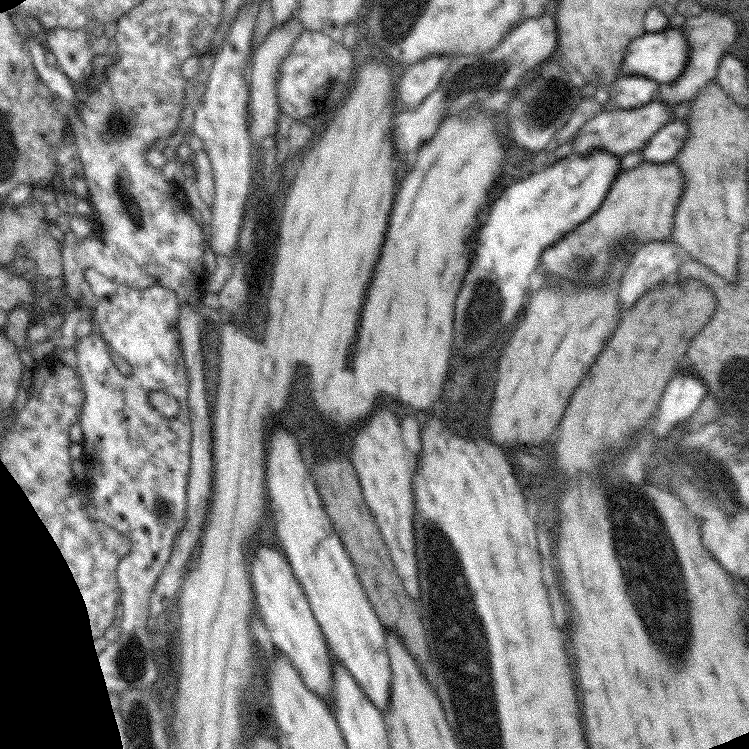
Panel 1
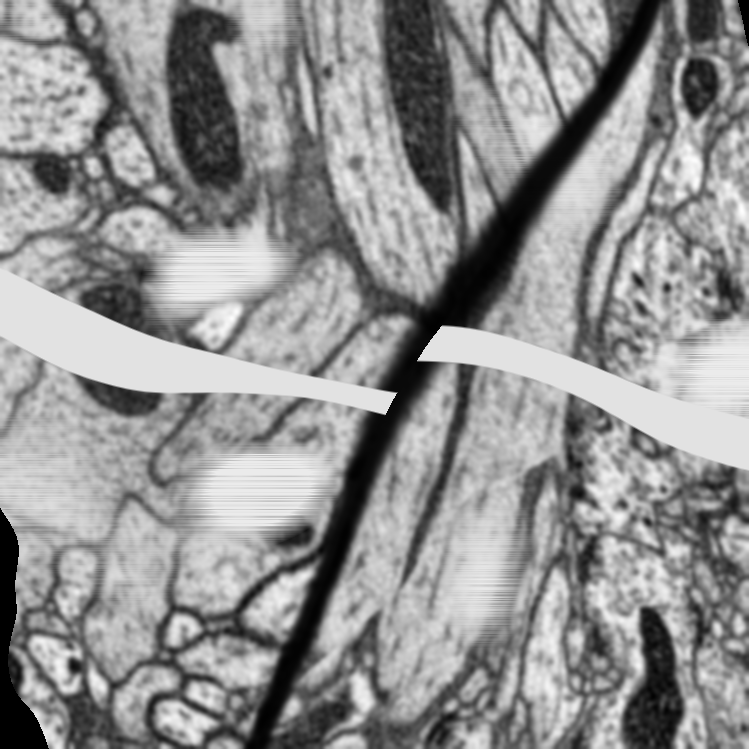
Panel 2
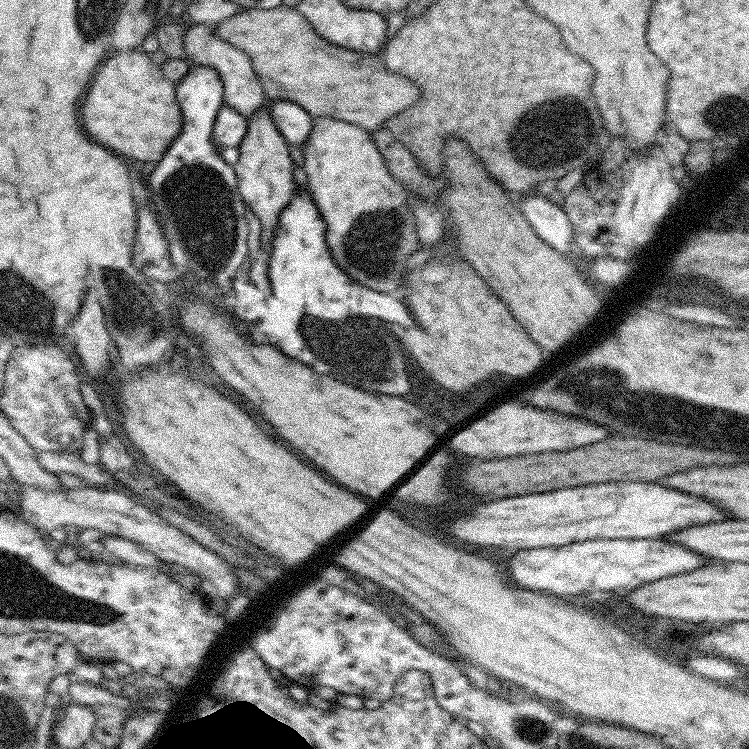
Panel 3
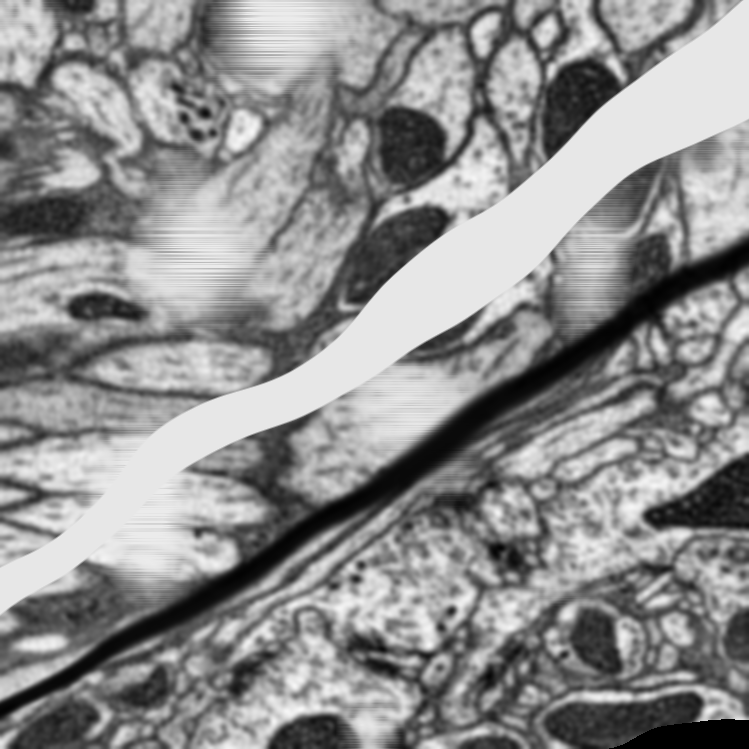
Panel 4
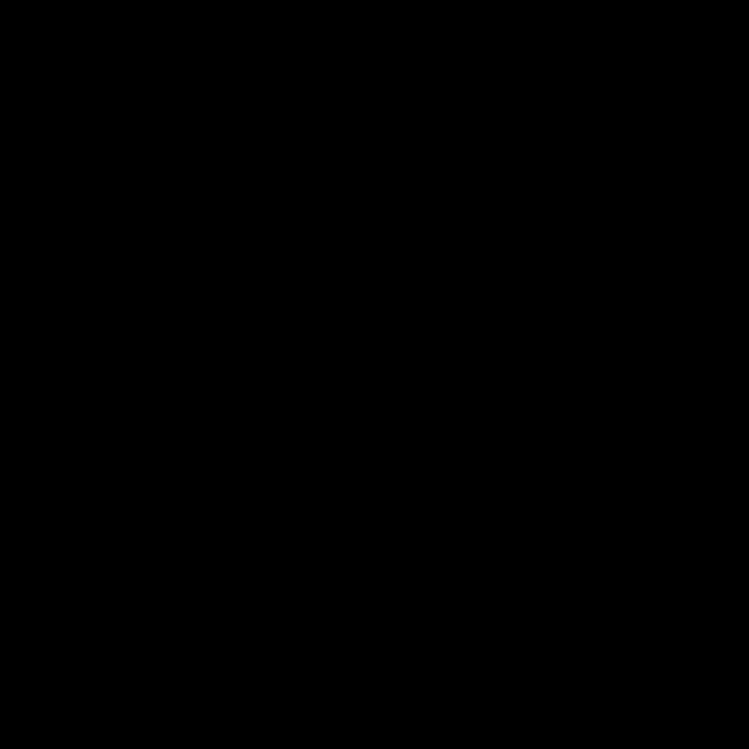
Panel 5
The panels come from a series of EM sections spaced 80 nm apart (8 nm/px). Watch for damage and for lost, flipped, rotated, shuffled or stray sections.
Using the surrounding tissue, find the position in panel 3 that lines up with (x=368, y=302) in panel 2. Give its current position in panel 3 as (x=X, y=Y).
(x=545, y=348)

